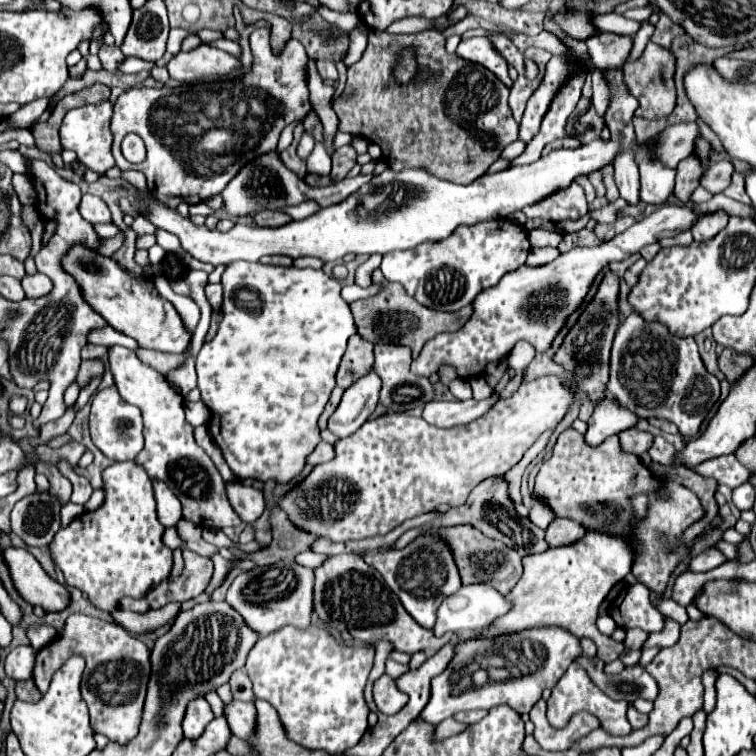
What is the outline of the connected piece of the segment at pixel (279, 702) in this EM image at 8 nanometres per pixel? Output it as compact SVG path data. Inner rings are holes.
M289 625L257 641L257 645L247 655L245 671L253 681L255 697L269 701L279 711L289 739L307 749L325 749L331 755L341 755L343 749L357 745L369 727L369 707L363 699L363 689L373 667L373 655L375 647L351 647L337 643L323 627L311 625L309 629L301 631Z

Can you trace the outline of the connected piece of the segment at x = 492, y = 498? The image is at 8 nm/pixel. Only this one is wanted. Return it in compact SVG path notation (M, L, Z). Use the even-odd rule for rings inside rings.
M493 477L493 479L485 479L483 483L479 483L467 497L465 505L463 507L455 507L455 509L449 509L447 513L427 513L427 515L419 515L415 519L409 519L401 525L403 531L409 531L413 527L421 527L421 525L427 525L427 523L433 523L437 521L439 525L443 527L449 527L449 525L475 525L479 531L483 531L487 537L491 539L497 539L497 541L503 541L507 547L513 547L517 549L521 555L527 555L527 545L525 545L525 537L521 535L521 523L519 523L519 515L515 511L515 503L511 497L507 497L507 491L509 489L509 483L503 479L503 477Z

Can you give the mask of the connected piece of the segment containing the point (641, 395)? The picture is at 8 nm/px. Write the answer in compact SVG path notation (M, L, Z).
M631 313L617 329L613 349L611 349L611 365L609 365L609 385L607 391L631 413L639 419L667 419L679 427L679 433L685 437L699 435L701 423L707 417L709 409L719 401L719 381L703 367L703 361L697 353L697 343L693 337L673 337L669 335L665 325L647 323L637 313Z

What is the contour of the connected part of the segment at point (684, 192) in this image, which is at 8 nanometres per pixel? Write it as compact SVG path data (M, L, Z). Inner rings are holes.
M687 157L677 165L677 177L675 177L675 191L673 195L681 201L687 203L691 199L691 193L699 187L699 177L703 169L697 157Z

